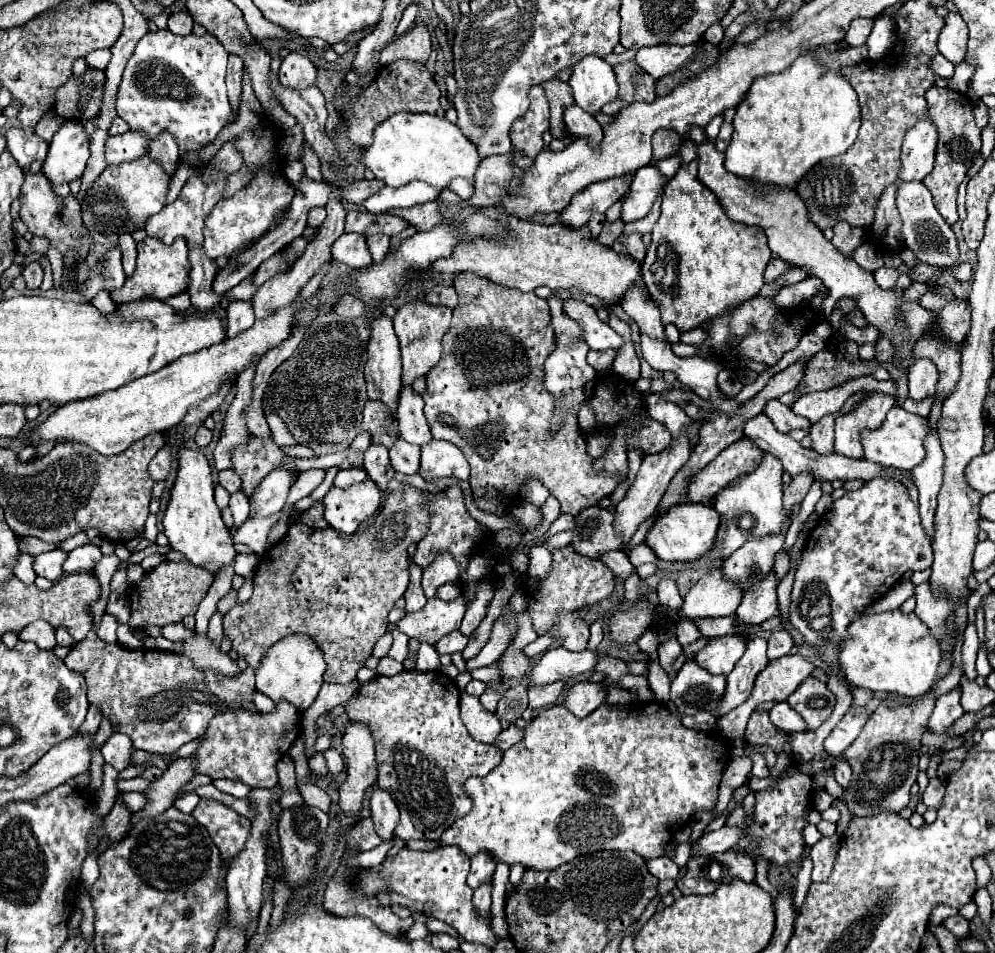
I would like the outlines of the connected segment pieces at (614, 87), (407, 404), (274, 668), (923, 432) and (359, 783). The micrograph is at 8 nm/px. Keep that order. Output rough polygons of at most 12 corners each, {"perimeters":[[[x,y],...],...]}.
{"perimeters":[[[588,56],[568,80],[574,100],[590,114],[618,96],[612,66]],[[406,386],[396,418],[400,436],[424,446],[432,440],[422,398]],[[304,634],[276,642],[256,690],[300,712],[320,692],[326,662]],[[894,406],[862,434],[864,458],[912,470],[926,456],[928,418]],[[350,720],[342,736],[348,776],[340,806],[358,816],[378,780],[374,738]]]}

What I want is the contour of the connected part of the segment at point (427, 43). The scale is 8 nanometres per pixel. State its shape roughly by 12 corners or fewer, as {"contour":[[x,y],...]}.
{"contour":[[426,24],[390,42],[380,64],[406,58],[424,64],[431,53]]}

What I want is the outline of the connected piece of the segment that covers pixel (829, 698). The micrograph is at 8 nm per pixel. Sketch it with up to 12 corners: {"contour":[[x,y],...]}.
{"contour":[[808,676],[786,702],[816,730],[836,698]]}

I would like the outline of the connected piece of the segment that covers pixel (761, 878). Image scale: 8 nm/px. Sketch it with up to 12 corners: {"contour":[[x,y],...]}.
{"contour":[[763,858],[756,861],[756,883],[773,899],[778,890],[767,878],[769,863]]}

